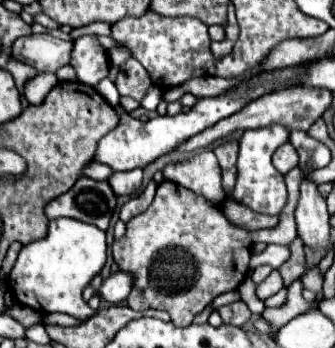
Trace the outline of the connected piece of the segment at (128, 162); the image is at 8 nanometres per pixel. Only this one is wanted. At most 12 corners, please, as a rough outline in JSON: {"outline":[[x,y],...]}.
{"outline":[[276,82],[202,98],[190,112],[120,124],[94,160],[114,172],[146,168],[188,138],[240,112]]}

